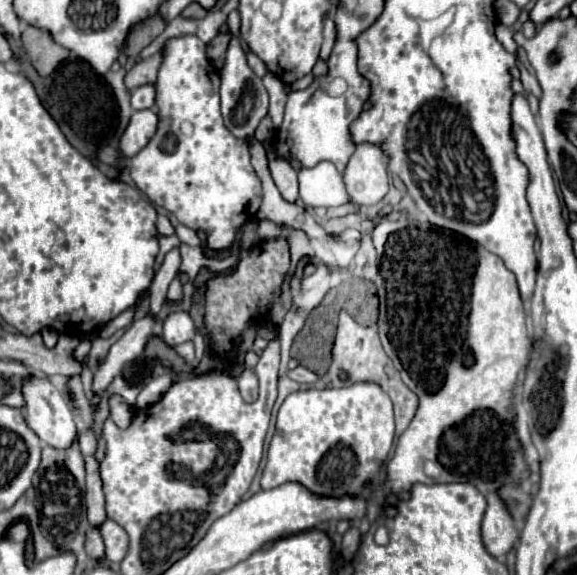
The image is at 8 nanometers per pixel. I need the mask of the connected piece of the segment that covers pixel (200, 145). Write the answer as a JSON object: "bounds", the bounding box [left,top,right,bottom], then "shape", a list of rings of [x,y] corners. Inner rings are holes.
{"bounds":[130,36,262,250],"shape":[[[182,36],[182,38],[174,38],[174,40],[168,40],[166,46],[164,46],[164,62],[160,66],[160,72],[158,72],[158,80],[156,80],[156,104],[158,104],[158,116],[160,116],[160,124],[158,124],[158,132],[154,134],[154,138],[146,144],[146,148],[142,148],[132,160],[130,160],[130,176],[134,180],[134,184],[150,198],[152,204],[156,206],[162,206],[166,208],[168,212],[172,212],[180,224],[188,226],[188,228],[196,228],[196,230],[206,230],[208,238],[212,238],[212,244],[208,244],[208,248],[212,250],[228,250],[232,244],[234,244],[234,236],[236,236],[236,230],[248,220],[252,218],[258,208],[260,208],[260,200],[262,200],[262,184],[260,184],[260,178],[256,176],[256,172],[252,170],[250,166],[250,154],[248,154],[248,142],[246,140],[240,140],[240,138],[234,138],[230,134],[230,130],[224,126],[222,122],[222,114],[220,114],[220,98],[218,98],[218,88],[220,88],[220,76],[216,72],[216,68],[208,62],[208,56],[206,56],[206,44],[202,40],[198,40],[196,36]]]}

